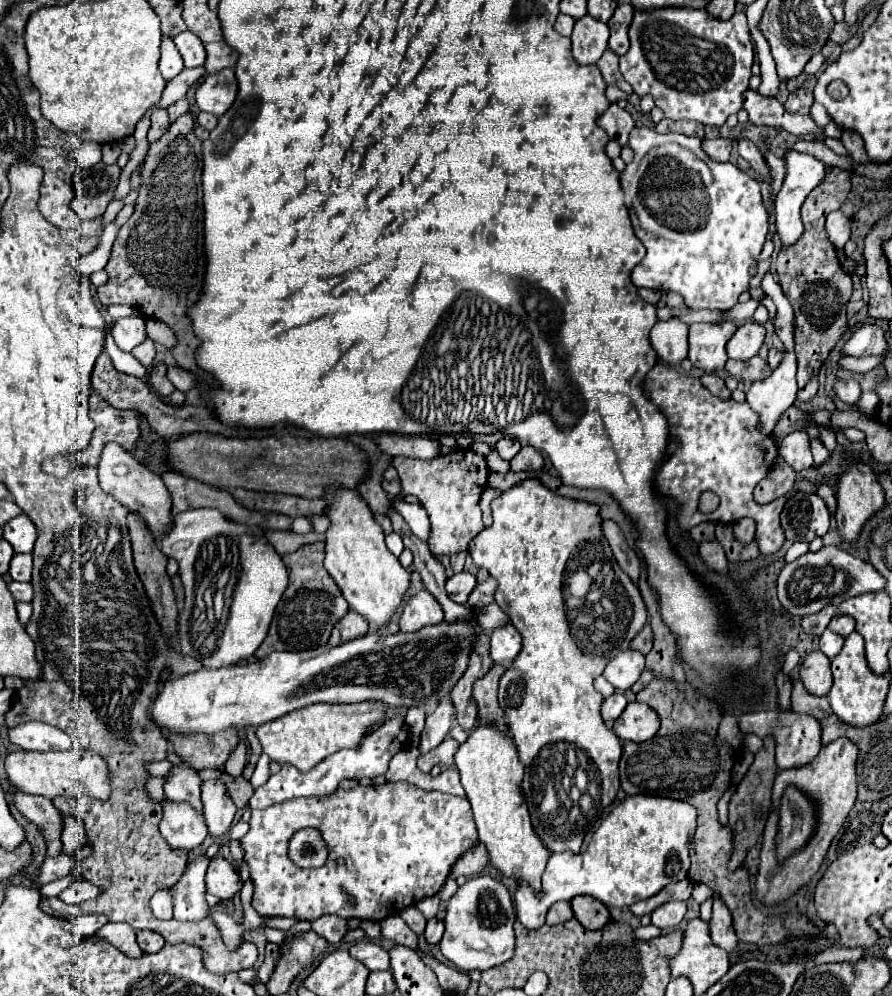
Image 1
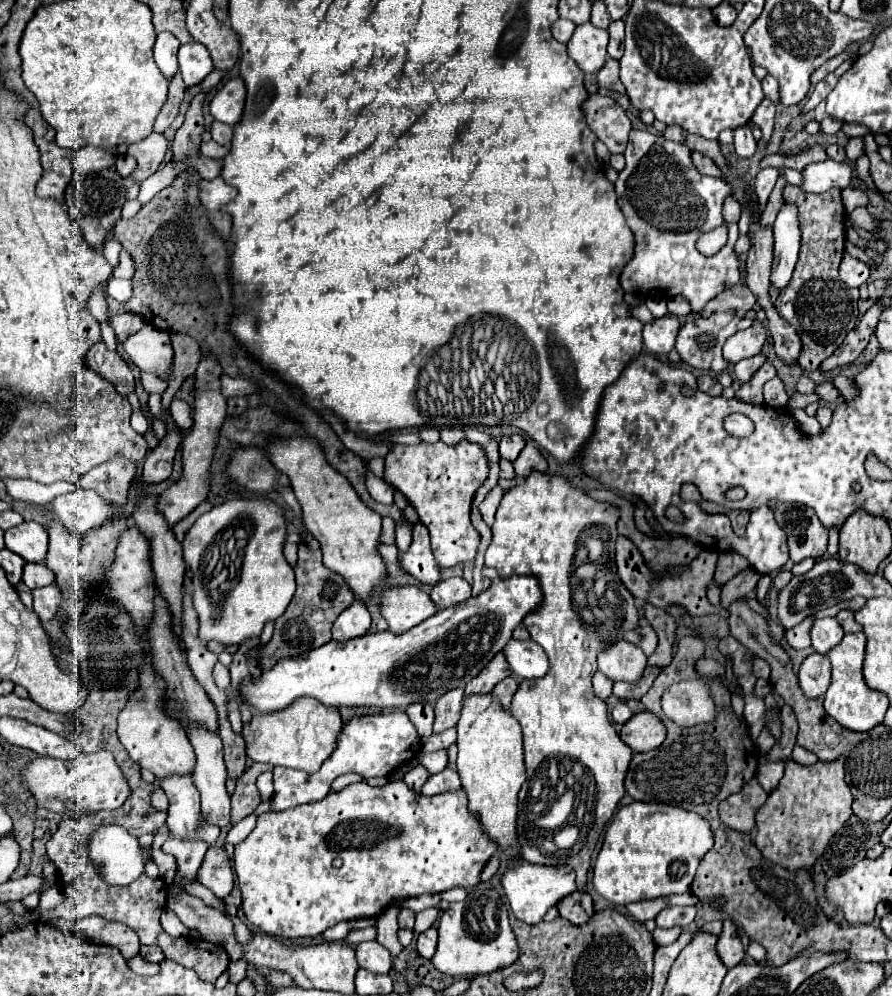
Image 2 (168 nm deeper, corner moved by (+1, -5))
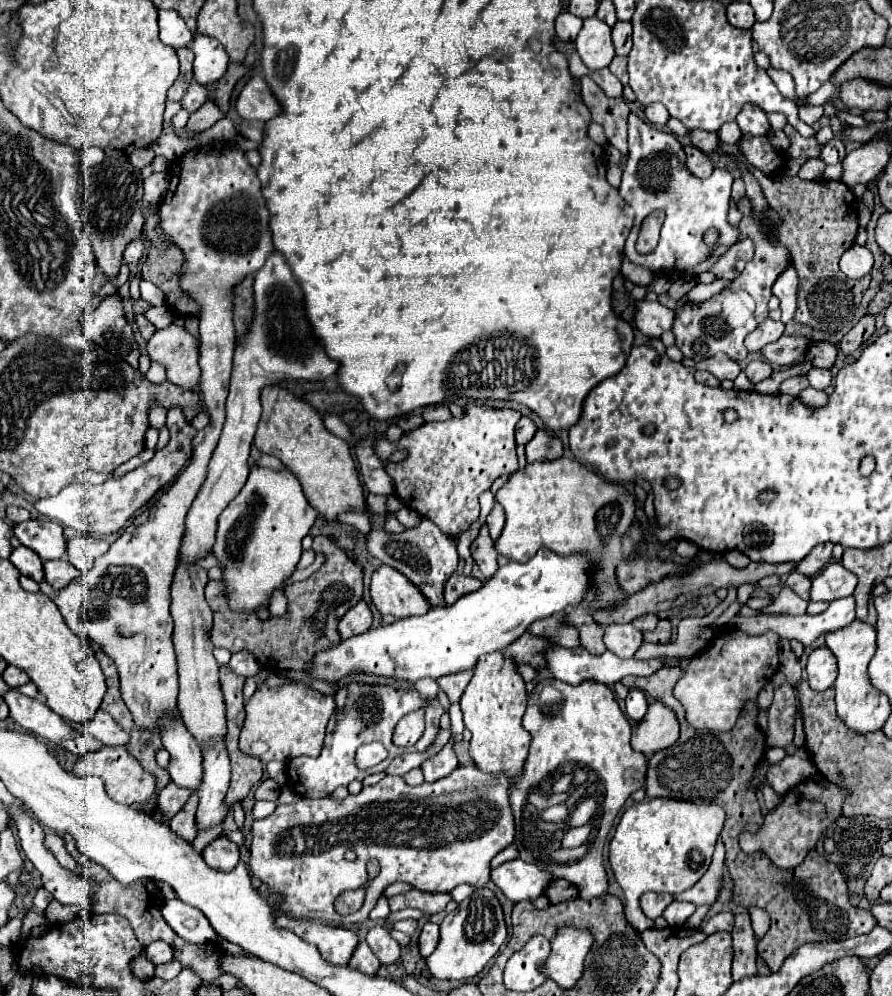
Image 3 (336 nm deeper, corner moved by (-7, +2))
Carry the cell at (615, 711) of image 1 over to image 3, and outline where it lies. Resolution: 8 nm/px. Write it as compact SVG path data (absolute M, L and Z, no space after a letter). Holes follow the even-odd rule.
M637 688L629 690L629 694L625 698L625 714L631 720L635 720L635 722L641 720L643 714L647 712L647 706L649 706L649 702L647 702L647 698L645 698L645 694L641 690L637 690Z

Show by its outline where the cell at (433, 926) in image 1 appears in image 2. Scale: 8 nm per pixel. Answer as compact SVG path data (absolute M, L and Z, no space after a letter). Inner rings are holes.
M431 927L431 929L427 929L425 933L421 933L417 937L417 951L419 951L421 957L431 959L435 949L437 949L437 929Z

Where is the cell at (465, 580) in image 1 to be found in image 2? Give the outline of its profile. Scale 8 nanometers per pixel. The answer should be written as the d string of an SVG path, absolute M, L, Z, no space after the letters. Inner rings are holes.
M449 577L431 589L431 599L439 609L453 607L471 597L471 585L463 577Z

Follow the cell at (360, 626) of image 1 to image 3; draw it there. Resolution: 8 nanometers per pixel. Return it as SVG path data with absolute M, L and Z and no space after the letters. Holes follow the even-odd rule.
M359 600L339 622L339 634L341 638L347 638L347 636L355 636L355 634L363 634L371 628L371 622L373 622L373 616L371 616L371 610L367 606L365 600Z

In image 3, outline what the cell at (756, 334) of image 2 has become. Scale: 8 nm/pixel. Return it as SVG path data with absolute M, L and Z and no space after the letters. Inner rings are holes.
M765 318L747 338L745 338L745 346L749 352L759 352L765 344L771 344L775 340L781 338L785 326L777 320L771 320L771 318Z

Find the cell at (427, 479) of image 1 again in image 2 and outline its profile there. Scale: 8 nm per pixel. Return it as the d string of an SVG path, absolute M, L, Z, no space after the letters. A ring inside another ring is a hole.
M467 439L445 445L443 441L419 445L395 445L385 457L383 479L415 507L419 521L429 529L431 549L441 567L453 567L475 559L479 533L473 529L469 511L475 491L489 475L489 457L485 449Z

